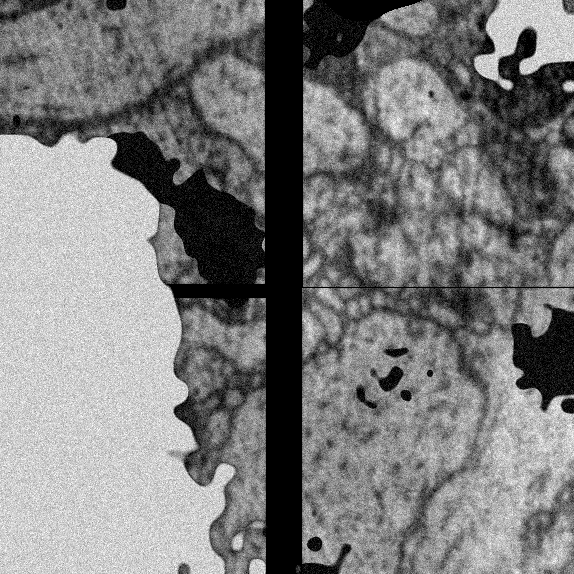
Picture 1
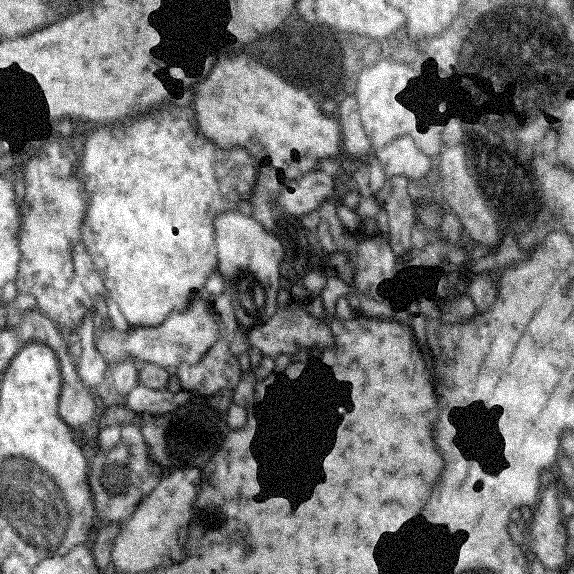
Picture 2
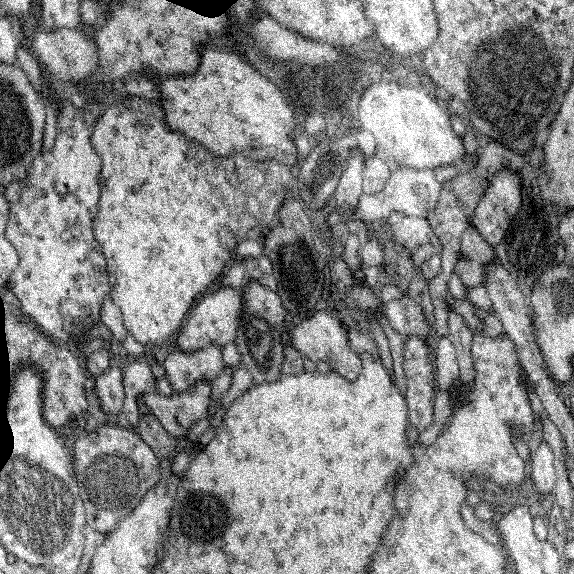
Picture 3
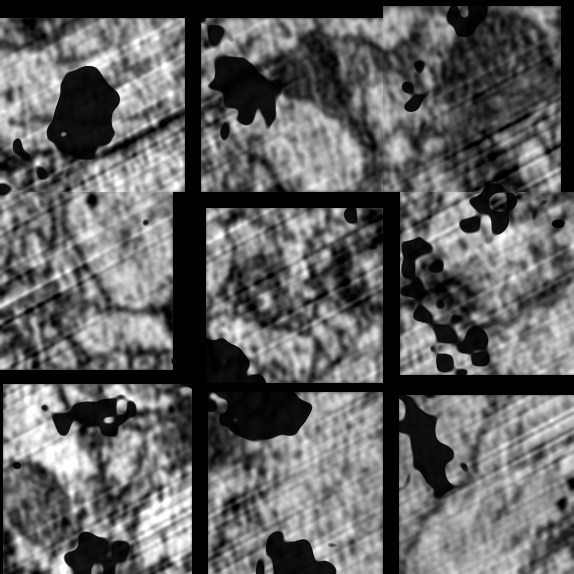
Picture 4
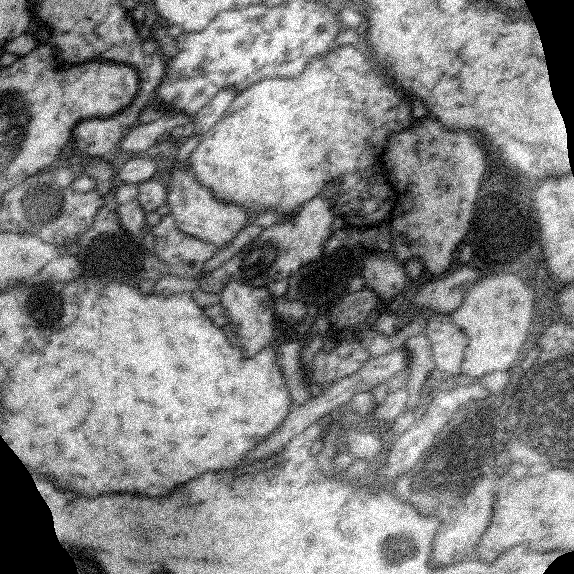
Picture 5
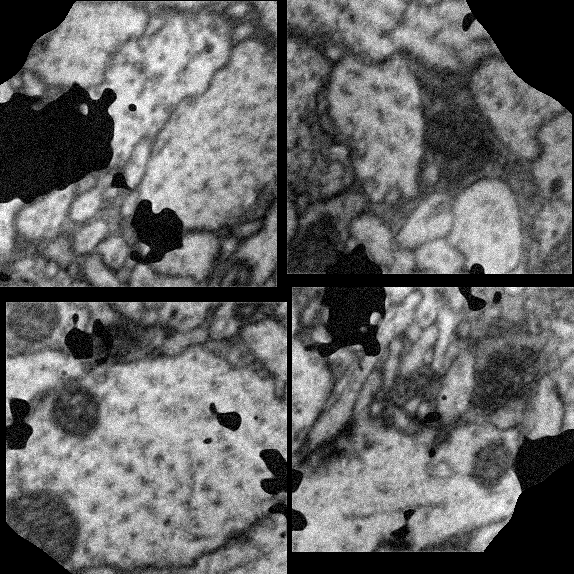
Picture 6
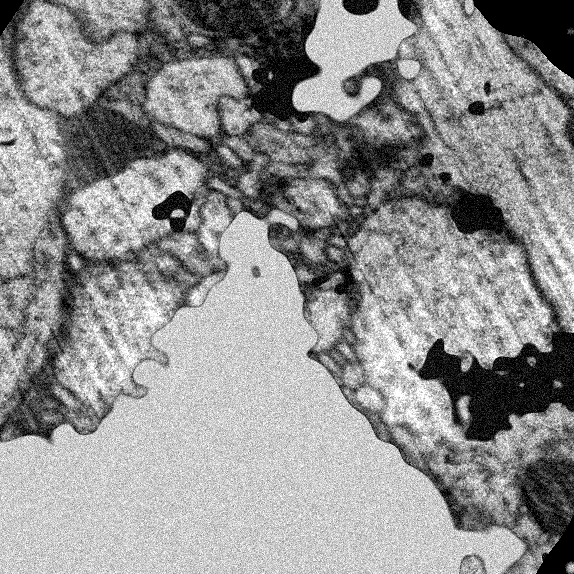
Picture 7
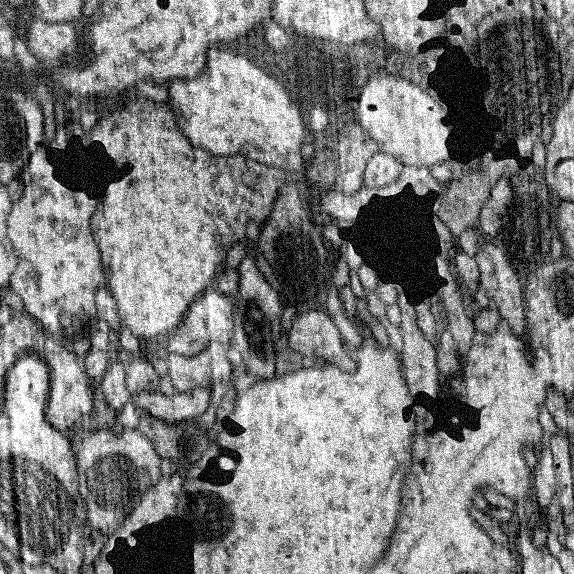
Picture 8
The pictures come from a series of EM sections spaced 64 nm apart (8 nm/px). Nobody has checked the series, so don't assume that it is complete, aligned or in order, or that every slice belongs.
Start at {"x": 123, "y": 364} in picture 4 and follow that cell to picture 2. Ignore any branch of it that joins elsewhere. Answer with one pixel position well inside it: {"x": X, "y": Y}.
{"x": 125, "y": 376}

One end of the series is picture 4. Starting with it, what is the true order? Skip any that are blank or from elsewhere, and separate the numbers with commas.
4, 1, 7, 2, 5, 6, 8, 3

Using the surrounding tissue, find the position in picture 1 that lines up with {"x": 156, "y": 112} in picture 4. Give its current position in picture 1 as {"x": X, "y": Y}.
{"x": 144, "y": 88}

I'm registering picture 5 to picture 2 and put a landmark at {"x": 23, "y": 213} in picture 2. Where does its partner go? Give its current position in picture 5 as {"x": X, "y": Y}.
{"x": 252, "y": 15}

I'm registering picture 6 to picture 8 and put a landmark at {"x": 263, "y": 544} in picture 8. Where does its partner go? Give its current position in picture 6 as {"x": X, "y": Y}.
{"x": 95, "y": 468}

